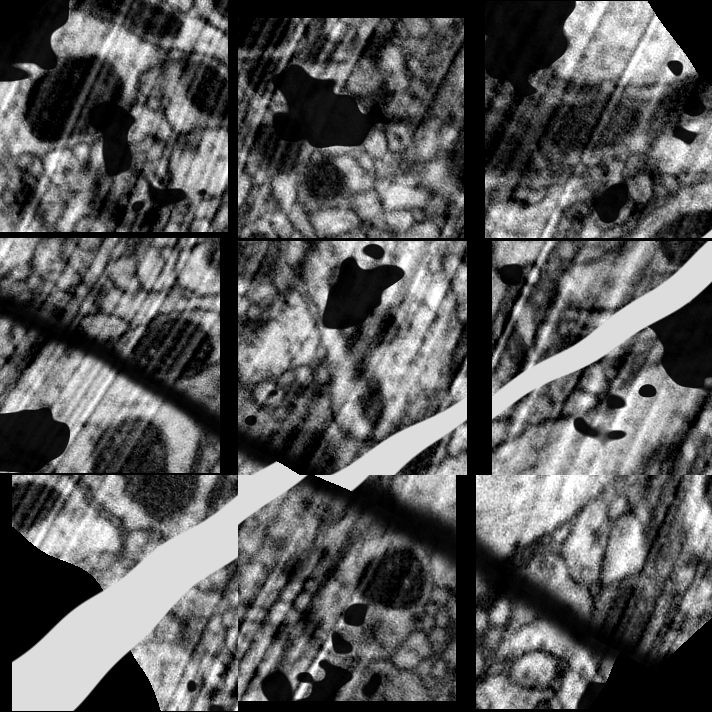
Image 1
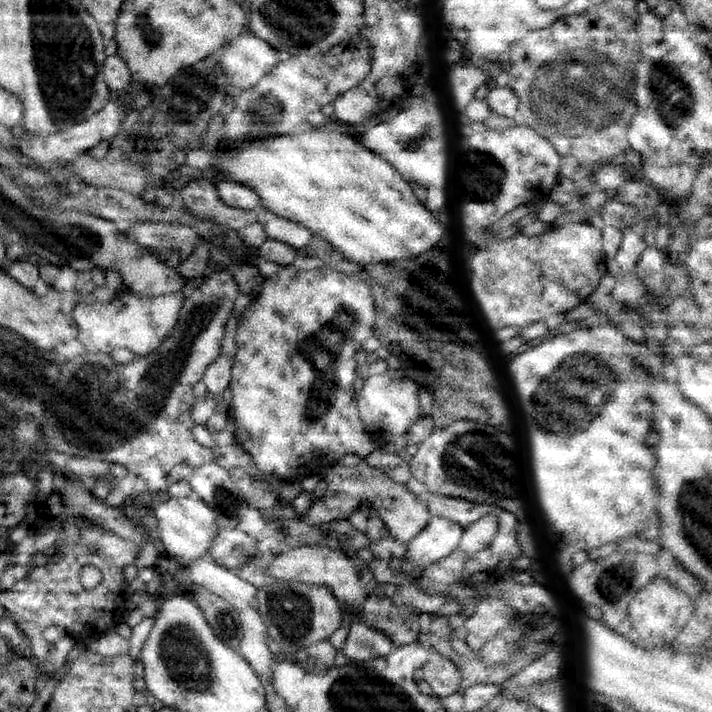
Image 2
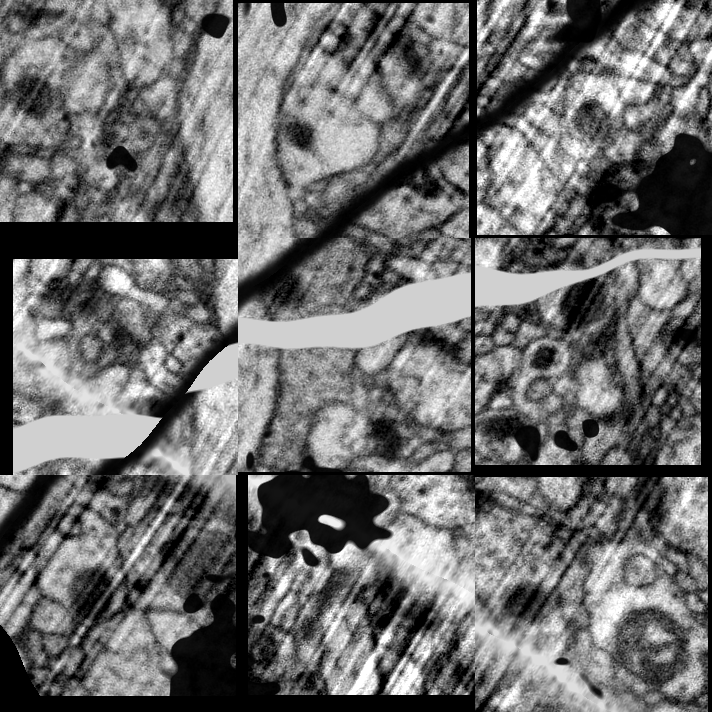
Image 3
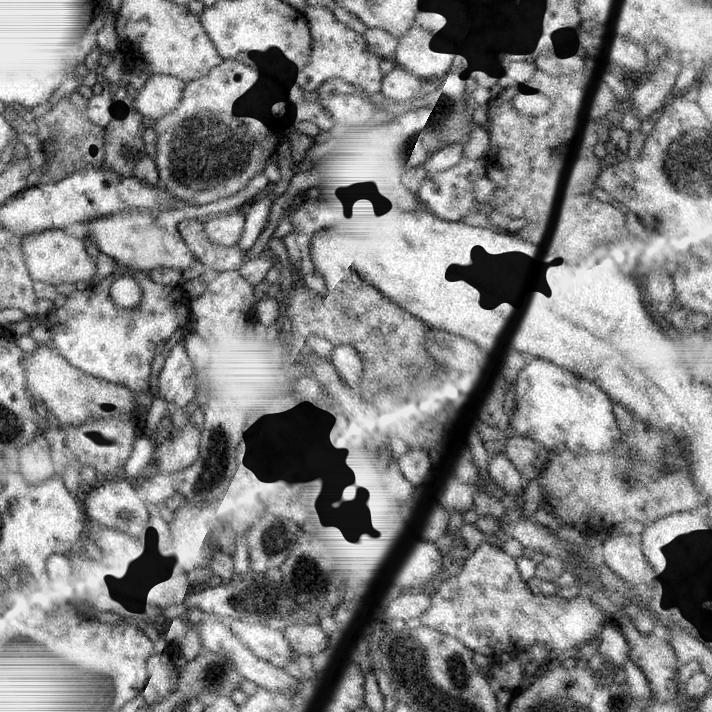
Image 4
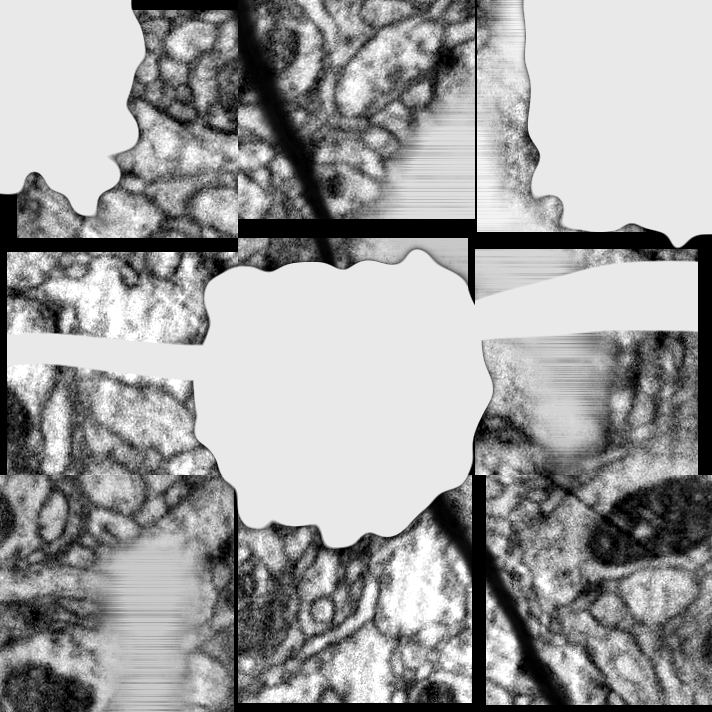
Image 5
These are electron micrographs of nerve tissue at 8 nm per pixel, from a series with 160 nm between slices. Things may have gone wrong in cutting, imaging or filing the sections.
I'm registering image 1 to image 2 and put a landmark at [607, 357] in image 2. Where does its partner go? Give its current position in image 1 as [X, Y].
[160, 491]

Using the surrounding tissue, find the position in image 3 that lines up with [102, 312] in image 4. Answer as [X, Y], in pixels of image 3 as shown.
[421, 592]

